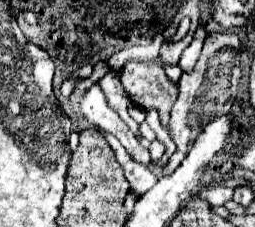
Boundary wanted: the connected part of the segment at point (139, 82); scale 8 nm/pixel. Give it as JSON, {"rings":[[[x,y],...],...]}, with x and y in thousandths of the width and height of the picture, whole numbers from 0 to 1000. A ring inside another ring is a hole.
{"rings":[[[510,269],[478,304],[478,383],[510,436],[549,454],[596,454],[627,498],[627,533],[663,581],[667,480],[698,427],[698,383],[675,374],[627,278],[541,278]]]}

